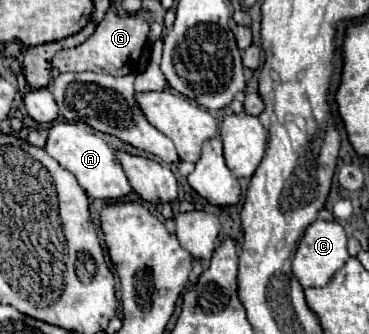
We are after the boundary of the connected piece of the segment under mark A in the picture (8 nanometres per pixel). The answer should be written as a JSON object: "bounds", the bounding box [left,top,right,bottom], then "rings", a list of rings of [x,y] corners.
{"bounds":[45,121,131,201],"rings":[[[53,121],[53,125],[47,129],[47,141],[45,141],[45,151],[67,171],[75,175],[79,185],[85,189],[89,197],[95,199],[105,199],[105,201],[115,201],[123,199],[129,191],[131,185],[123,173],[121,163],[117,161],[113,149],[99,137],[95,131],[83,123],[67,123],[67,121]]]}

